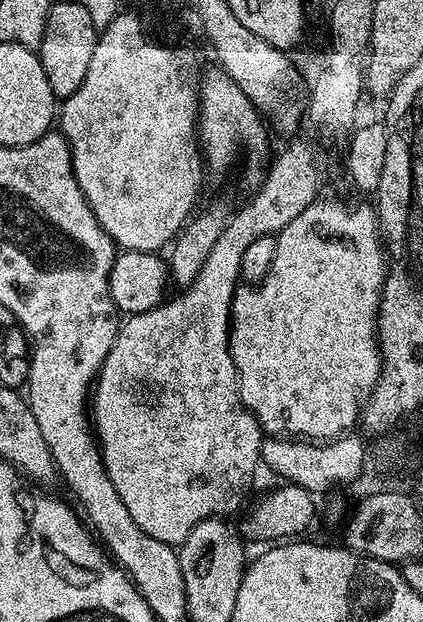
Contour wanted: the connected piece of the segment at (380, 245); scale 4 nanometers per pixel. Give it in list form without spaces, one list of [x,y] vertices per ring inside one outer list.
[[[319,199],[311,203],[308,207],[304,207],[304,211],[300,211],[300,215],[296,215],[296,219],[292,219],[292,223],[285,225],[281,233],[277,234],[276,255],[272,255],[272,267],[268,267],[268,275],[264,275],[264,279],[257,282],[257,284],[242,283],[234,290],[234,298],[232,299],[232,307],[230,308],[230,354],[232,355],[232,363],[238,372],[238,390],[242,396],[242,401],[246,405],[246,410],[257,419],[263,434],[269,435],[271,438],[305,439],[307,442],[325,443],[349,434],[353,430],[350,428],[353,425],[357,426],[359,424],[362,406],[366,398],[374,390],[374,385],[378,382],[378,376],[382,370],[382,350],[378,347],[378,304],[382,298],[382,285],[386,281],[387,264],[388,258],[386,256],[384,242],[378,228],[378,215],[373,204],[345,205],[342,201],[325,201],[325,199]]]

